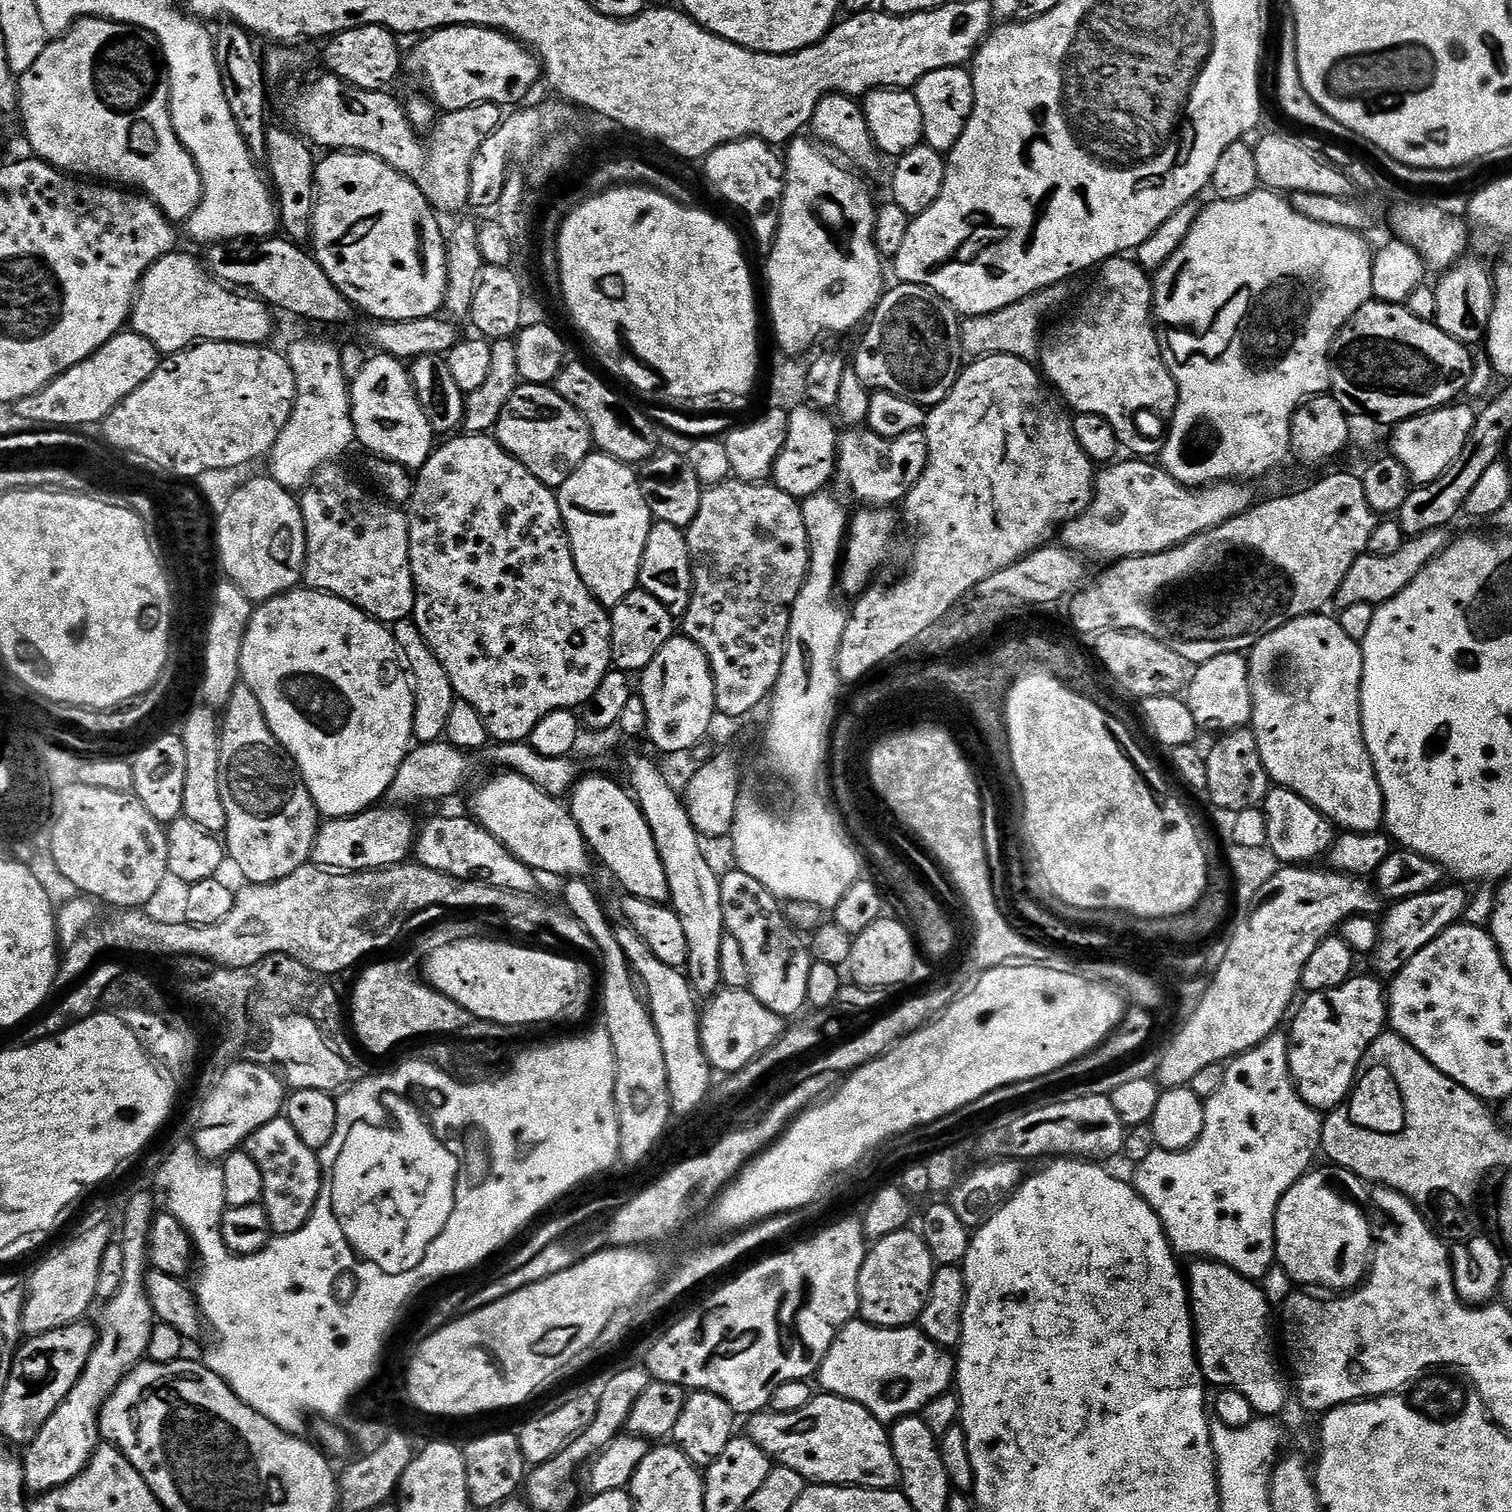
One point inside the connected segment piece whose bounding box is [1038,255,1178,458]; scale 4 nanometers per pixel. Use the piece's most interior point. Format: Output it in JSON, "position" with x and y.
{"position":[1106,359]}

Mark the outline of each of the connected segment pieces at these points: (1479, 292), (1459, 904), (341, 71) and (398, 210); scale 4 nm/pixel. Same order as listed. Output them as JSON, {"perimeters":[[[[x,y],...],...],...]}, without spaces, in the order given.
{"perimeters":[[[[1461,259],[1443,273],[1440,281],[1435,281],[1437,310],[1435,323],[1450,338],[1469,346],[1485,339],[1492,313],[1494,276],[1480,260]]],[[[1452,882],[1449,888],[1446,887],[1439,886],[1431,892],[1397,900],[1391,905],[1392,909],[1388,913],[1383,913],[1384,921],[1381,919],[1378,924],[1378,939],[1374,953],[1377,968],[1375,971],[1381,977],[1395,976],[1402,970],[1402,966],[1406,966],[1406,962],[1410,962],[1410,958],[1414,958],[1414,954],[1418,954],[1418,950],[1430,946],[1430,942],[1434,942],[1434,938],[1441,936],[1447,928],[1464,920],[1464,912],[1470,899],[1470,893],[1464,889],[1467,887],[1456,882]]],[[[362,26],[354,30],[339,32],[331,37],[324,48],[324,64],[331,75],[337,76],[347,84],[358,86],[362,90],[378,92],[387,89],[387,84],[396,80],[396,75],[402,72],[402,52],[397,33],[382,26]]],[[[332,150],[316,166],[316,201],[310,248],[322,270],[357,309],[376,322],[435,316],[444,307],[446,292],[445,233],[428,199],[398,170],[365,152]]]]}

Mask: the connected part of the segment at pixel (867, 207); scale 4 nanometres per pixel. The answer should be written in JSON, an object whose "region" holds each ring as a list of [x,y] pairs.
{"region":[[[793,139],[786,148],[788,156],[784,160],[780,224],[776,228],[776,240],[767,253],[768,312],[772,315],[772,332],[776,335],[779,351],[795,358],[811,353],[812,343],[827,332],[859,329],[876,311],[886,291],[885,261],[874,242],[877,201],[872,201],[871,190],[855,176],[855,171],[849,170],[843,163],[835,164],[823,147],[817,146],[811,139],[804,139]]]}

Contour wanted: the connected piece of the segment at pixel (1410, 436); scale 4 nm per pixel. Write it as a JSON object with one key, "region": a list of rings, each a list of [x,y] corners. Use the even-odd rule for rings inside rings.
{"region":[[[1453,402],[1446,408],[1435,408],[1433,412],[1423,412],[1421,416],[1412,416],[1395,425],[1390,432],[1391,455],[1407,470],[1413,485],[1434,482],[1462,454],[1466,446],[1466,438],[1470,438],[1470,430],[1476,421],[1477,409],[1467,408],[1464,402]]]}

